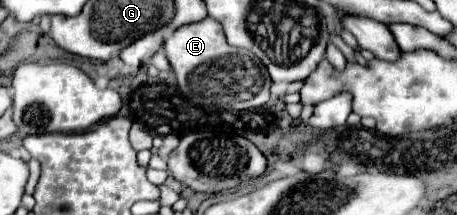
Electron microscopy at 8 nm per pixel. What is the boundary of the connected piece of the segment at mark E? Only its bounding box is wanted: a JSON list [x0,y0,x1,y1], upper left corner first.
[164,18,270,112]

